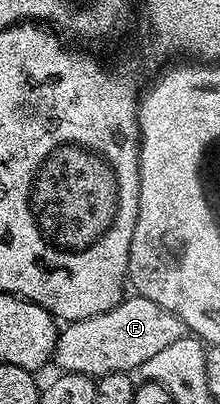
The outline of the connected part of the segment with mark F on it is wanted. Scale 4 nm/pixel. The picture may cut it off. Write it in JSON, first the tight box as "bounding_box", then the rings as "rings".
{"bounding_box":[54,296,182,376],"rings":[[[139,296],[125,297],[113,310],[107,310],[101,314],[95,314],[84,318],[81,322],[65,325],[57,333],[54,351],[55,361],[60,364],[63,371],[73,374],[87,374],[89,376],[103,376],[106,374],[118,374],[132,372],[132,369],[143,367],[145,360],[151,354],[163,349],[165,346],[181,337],[182,323],[176,315],[163,310],[158,304],[154,304],[149,298]]]}

